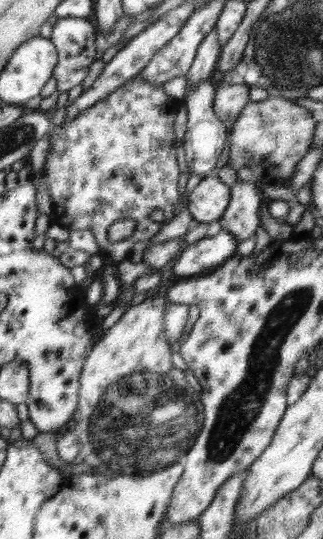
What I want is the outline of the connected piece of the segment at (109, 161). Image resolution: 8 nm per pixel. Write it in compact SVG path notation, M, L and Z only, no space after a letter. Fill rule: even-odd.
M139 74L114 89L106 98L88 107L70 122L57 126L50 133L49 148L45 156L45 180L47 191L53 202L51 221L69 231L89 229L93 232L99 250L112 257L112 263L121 263L125 259L136 259L134 250L139 241L149 241L163 225L151 220L153 210L160 209L165 218L171 221L178 212L180 199L178 193L179 164L173 123L177 109L171 109L173 98L167 95L163 87L150 84ZM119 219L133 219L135 231L116 243L109 241L111 225Z

